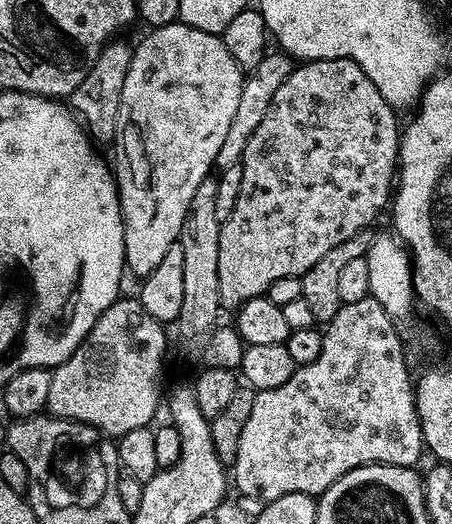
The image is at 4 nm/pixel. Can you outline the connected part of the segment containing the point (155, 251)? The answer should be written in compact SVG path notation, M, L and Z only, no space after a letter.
M181 21L170 25L153 27L140 42L133 47L130 70L126 74L126 81L122 86L122 100L119 101L118 124L116 135L112 141L114 156L112 162L116 176L116 186L120 189L120 207L124 217L124 265L129 271L137 274L142 280L158 263L166 257L166 252L180 241L182 224L186 220L186 212L190 208L190 200L194 200L194 192L198 192L198 184L210 177L214 170L215 160L222 143L226 140L226 133L230 130L231 121L234 120L235 109L238 108L239 97L244 83L244 72L240 65L227 51L224 40L216 34L202 32L201 29L190 28Z

